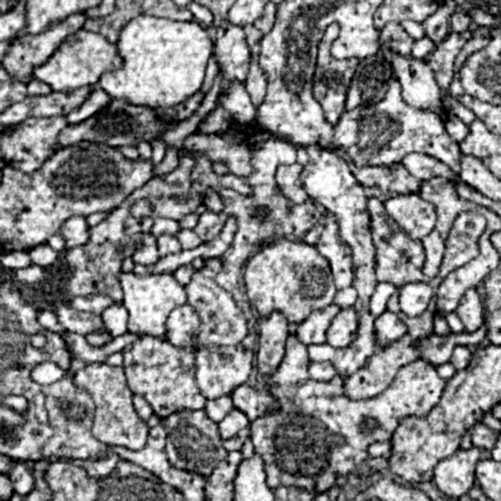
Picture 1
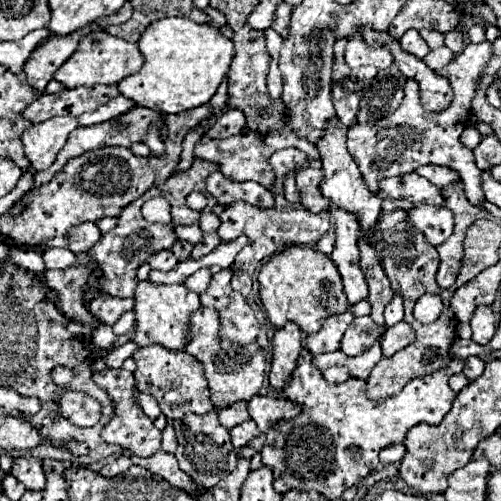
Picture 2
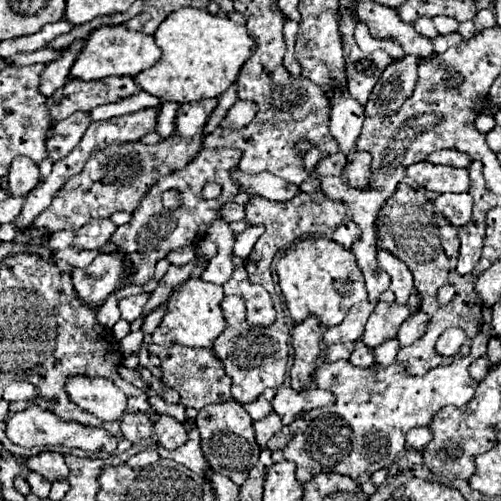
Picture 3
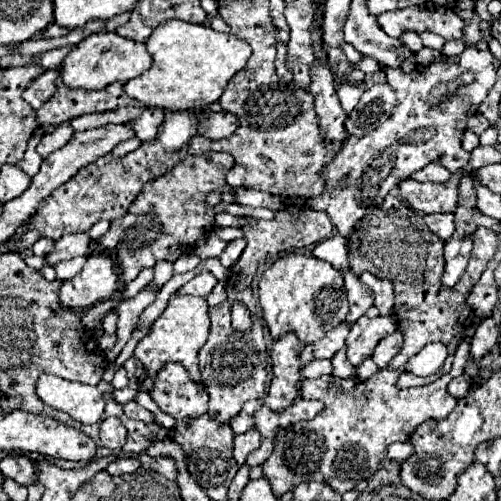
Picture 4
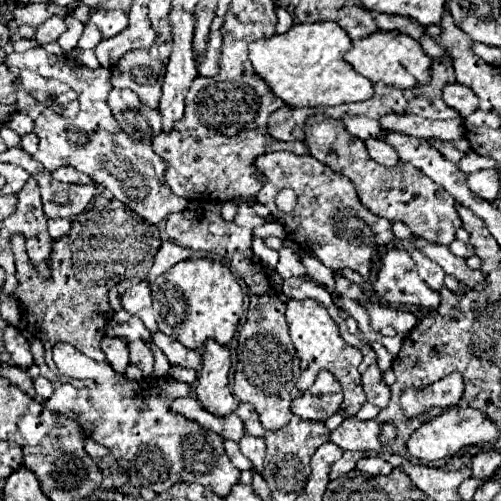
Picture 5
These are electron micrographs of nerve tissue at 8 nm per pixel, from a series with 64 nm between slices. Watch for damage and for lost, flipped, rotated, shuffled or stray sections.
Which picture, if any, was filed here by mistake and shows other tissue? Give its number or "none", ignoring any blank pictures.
none

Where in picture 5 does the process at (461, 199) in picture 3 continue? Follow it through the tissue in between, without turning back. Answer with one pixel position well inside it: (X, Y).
(56, 228)

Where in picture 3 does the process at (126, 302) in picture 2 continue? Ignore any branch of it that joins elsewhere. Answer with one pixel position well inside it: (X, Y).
(131, 307)

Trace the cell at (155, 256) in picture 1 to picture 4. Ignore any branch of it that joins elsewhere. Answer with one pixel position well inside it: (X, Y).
(163, 273)

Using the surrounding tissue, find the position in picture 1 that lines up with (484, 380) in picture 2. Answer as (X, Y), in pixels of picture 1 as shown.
(473, 371)

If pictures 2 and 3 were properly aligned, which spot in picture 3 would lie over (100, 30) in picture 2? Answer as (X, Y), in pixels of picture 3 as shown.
(112, 23)

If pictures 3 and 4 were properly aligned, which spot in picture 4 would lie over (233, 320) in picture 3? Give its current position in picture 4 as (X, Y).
(213, 330)

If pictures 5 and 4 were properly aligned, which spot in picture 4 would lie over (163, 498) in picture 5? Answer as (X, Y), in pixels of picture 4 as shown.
(337, 498)

